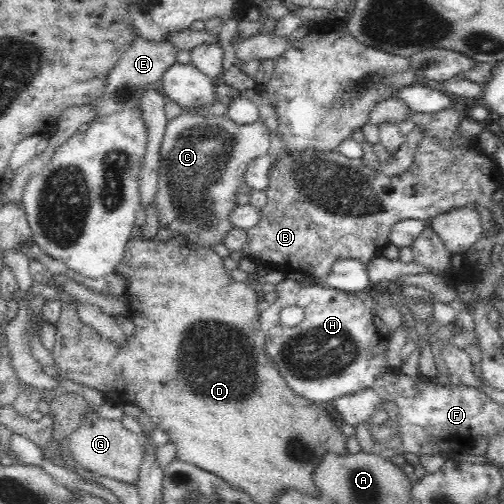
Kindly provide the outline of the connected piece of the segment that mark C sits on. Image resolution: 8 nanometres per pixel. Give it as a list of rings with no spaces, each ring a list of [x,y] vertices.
[[[182,113],[167,121],[160,149],[161,163],[155,198],[160,224],[164,228],[170,228],[174,237],[185,242],[195,242],[208,247],[210,244],[222,243],[226,232],[233,228],[228,221],[228,214],[236,206],[234,195],[238,193],[238,186],[244,184],[248,162],[268,154],[270,133],[260,117],[250,124],[238,124],[226,117],[226,114],[202,116]]]

